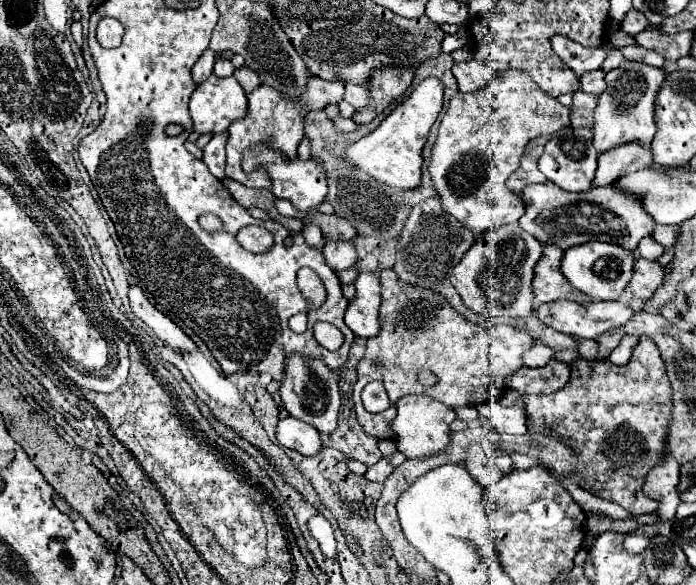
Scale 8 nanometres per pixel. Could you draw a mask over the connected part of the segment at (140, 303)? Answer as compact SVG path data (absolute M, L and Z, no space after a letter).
M129 286L129 302L133 312L169 346L173 346L177 352L193 352L197 350L195 342L163 312L159 312L141 292L139 286Z

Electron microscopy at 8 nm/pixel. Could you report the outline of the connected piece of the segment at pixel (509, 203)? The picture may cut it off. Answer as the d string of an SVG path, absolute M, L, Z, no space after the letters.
M503 70L501 76L491 78L487 86L483 86L477 92L465 94L457 92L451 98L449 110L443 116L437 132L437 140L431 152L429 172L433 176L433 184L437 188L437 194L441 196L443 210L451 216L455 216L463 226L475 232L475 236L485 234L487 230L503 224L517 222L523 212L523 198L511 194L505 186L507 178L519 168L519 158L525 150L525 146L539 136L553 134L569 124L569 108L563 106L557 98L547 96L531 78L527 72L521 70Z

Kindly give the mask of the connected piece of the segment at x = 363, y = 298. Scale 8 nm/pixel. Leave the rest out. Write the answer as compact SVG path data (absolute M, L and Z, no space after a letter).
M359 274L355 280L355 298L349 302L345 312L345 324L355 332L355 336L371 338L379 332L379 302L381 286L379 278L373 274Z

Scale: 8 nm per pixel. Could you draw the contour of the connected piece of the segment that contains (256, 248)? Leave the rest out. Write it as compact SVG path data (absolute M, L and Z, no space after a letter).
M245 226L237 234L239 244L255 254L263 254L273 246L273 234L263 226Z

